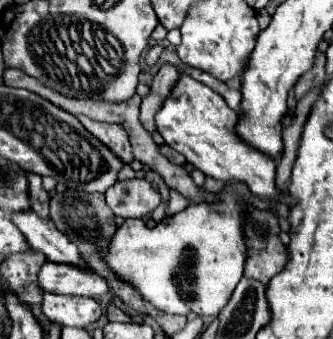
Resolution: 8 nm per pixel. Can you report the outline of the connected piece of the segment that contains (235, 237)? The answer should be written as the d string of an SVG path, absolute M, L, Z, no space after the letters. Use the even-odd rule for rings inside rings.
M230 182L218 196L218 204L190 204L184 212L164 218L154 228L148 228L142 220L126 220L102 254L104 262L158 310L216 318L242 278L246 260L242 222L244 206L250 206L244 196L250 196L250 190L244 184ZM184 282L188 282L188 294L182 294Z

